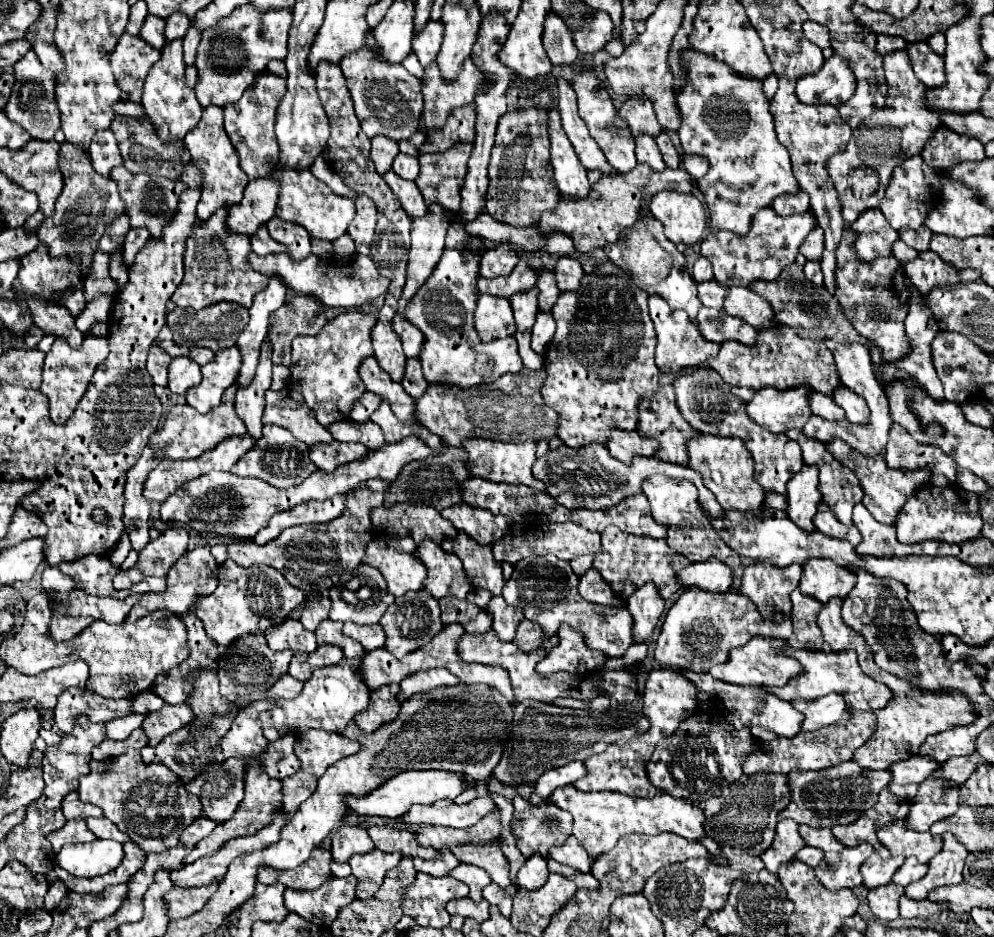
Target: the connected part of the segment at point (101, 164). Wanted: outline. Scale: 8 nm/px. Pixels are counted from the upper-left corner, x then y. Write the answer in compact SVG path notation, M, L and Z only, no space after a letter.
M103 130L103 132L95 134L95 138L89 146L89 156L91 156L93 168L103 176L109 176L109 172L115 166L123 164L123 158L121 158L117 142L115 142L115 136L109 130Z

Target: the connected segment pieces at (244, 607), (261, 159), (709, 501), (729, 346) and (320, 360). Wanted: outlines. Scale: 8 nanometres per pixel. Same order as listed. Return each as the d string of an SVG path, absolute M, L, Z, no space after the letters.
M225 560L217 572L217 580L217 590L211 596L195 600L189 606L189 612L193 612L203 622L203 628L207 634L211 634L211 638L215 638L219 646L229 646L243 634L279 626L285 622L287 614L291 614L291 610L305 600L305 594L291 586L285 576L271 566L255 564L251 568L241 568L235 562Z
M259 74L257 84L249 88L243 98L231 106L225 106L225 132L231 138L231 144L235 146L239 154L239 164L243 172L249 178L267 176L271 170L279 166L279 146L275 142L275 110L279 106L279 98L285 94L285 78L273 76L273 74Z
M587 444L581 446L579 450L571 450L569 446L559 446L555 450L549 450L545 456L535 460L533 474L537 480L545 482L545 492L551 494L561 506L565 508L591 508L591 510L603 510L619 504L623 498L639 494L641 492L641 482L647 476L653 474L665 474L671 478L685 478L689 480L699 490L699 504L705 510L705 516L709 518L719 518L723 516L723 508L715 500L715 496L703 486L703 480L699 473L691 468L671 464L671 462L659 462L657 458L635 458L631 466L623 466L617 458L611 458L609 450L605 444Z
M787 326L759 330L759 342L755 342L755 346L723 340L719 344L719 354L707 362L727 384L731 384L731 392L745 402L749 402L763 386L787 390L793 386L811 384L817 392L831 394L841 384L839 372L835 370L835 360L831 358L831 350L827 350L825 342L803 340Z
M343 312L329 320L327 326L315 336L297 336L293 340L291 352L291 386L299 390L307 402L307 406L317 414L317 422L321 426L329 426L333 422L345 420L357 400L365 392L365 384L361 382L357 370L365 356L373 354L371 346L371 328L375 324L373 314L363 312Z

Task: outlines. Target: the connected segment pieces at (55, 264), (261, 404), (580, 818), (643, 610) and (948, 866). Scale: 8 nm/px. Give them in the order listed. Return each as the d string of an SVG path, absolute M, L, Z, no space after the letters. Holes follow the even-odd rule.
M39 246L37 250L33 250L31 254L23 256L21 258L21 270L19 270L19 276L17 280L13 282L13 292L15 294L33 294L33 296L41 296L43 300L49 300L53 304L59 304L63 308L69 308L73 318L77 318L87 300L85 300L85 288L81 284L81 268L79 268L79 262L75 262L73 258L51 258L49 256L49 250L47 246ZM65 290L71 290L71 294L59 298L61 292Z
M265 340L261 346L261 358L259 358L259 366L251 386L237 390L237 396L235 396L235 414L243 420L247 434L255 440L259 440L261 428L263 428L261 416L265 408L265 392L271 386L271 368L273 368L271 346Z
M565 786L555 790L549 798L555 806L567 810L573 816L573 836L585 846L591 858L597 858L603 852L609 852L615 842L629 832L639 834L663 834L673 832L687 840L701 840L705 838L705 814L701 808L693 806L687 800L673 798L669 794L657 794L655 798L631 798L619 792L579 792L575 786Z
M653 582L643 584L627 598L627 610L633 614L635 620L633 634L637 642L645 642L651 636L653 628L657 626L657 620L663 614L663 608L665 608L665 600L661 598L659 590L655 590Z
M943 834L943 848L941 852L929 862L929 872L919 882L913 882L905 888L905 894L913 900L925 900L927 892L939 886L959 884L963 882L961 870L967 858L967 848L959 844L959 840L953 834Z

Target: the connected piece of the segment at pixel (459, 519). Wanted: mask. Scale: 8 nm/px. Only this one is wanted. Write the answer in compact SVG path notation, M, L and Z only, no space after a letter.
M467 504L445 508L441 510L441 514L443 518L451 520L457 530L469 534L479 544L491 544L499 540L507 530L503 516L493 516L483 508L471 508Z

